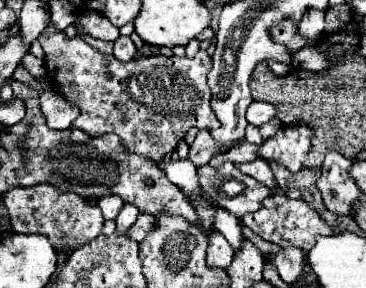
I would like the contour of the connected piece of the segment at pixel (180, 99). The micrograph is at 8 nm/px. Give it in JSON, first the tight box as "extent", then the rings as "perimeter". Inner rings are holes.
{"extent":[39,24,219,160],"perimeter":[[[53,24],[39,34],[39,42],[45,50],[45,64],[55,88],[81,108],[81,122],[73,122],[73,126],[91,136],[113,132],[123,138],[123,146],[129,150],[149,160],[159,160],[177,148],[177,142],[191,126],[201,130],[219,126],[209,106],[207,74],[211,70],[211,56],[205,50],[195,58],[147,56],[123,64],[115,56],[91,48],[79,36],[67,38]]]}

